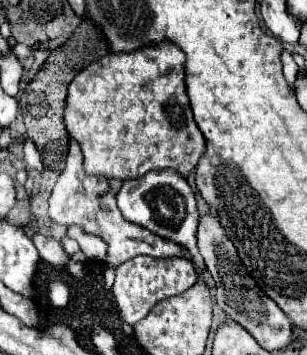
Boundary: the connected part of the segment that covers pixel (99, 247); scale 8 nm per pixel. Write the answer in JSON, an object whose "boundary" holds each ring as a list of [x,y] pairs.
{"boundary":[[[70,227],[68,229],[68,237],[76,239],[82,247],[82,253],[88,257],[88,259],[96,259],[96,261],[102,261],[104,255],[106,255],[106,243],[100,239],[100,237],[94,237],[94,235],[88,235],[84,233],[80,227]]]}

